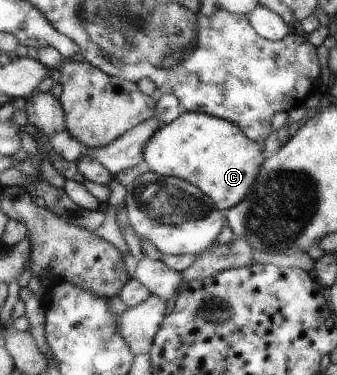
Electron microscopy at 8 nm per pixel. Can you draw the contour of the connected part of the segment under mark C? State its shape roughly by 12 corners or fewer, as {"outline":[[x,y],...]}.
{"outline":[[185,111],[144,149],[151,172],[197,186],[225,212],[253,191],[262,145]]}

